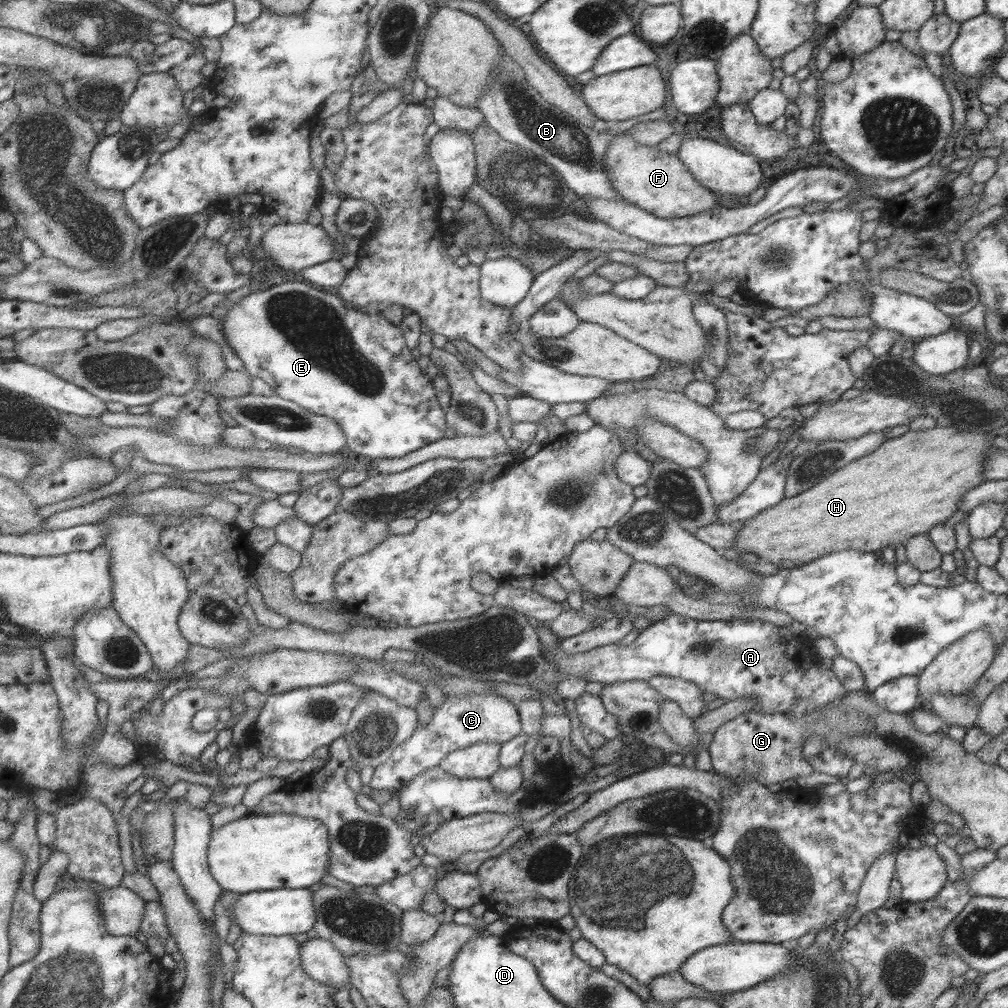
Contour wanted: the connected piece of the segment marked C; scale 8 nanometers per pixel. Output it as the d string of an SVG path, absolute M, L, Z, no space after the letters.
M495 694L477 696L444 696L439 708L433 709L431 720L414 726L411 736L398 744L381 765L375 767L369 782L372 790L396 792L405 783L423 775L428 769L437 767L446 754L465 748L476 742L504 743L521 734L520 718L516 706Z

